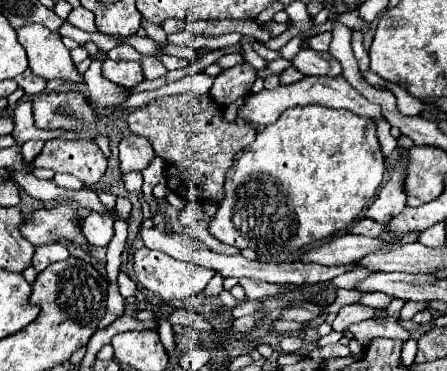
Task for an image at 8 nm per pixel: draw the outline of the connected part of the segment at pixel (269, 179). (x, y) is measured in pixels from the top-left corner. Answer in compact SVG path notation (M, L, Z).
M296 106L296 108L286 110L274 124L268 124L264 130L260 130L256 134L256 140L236 156L232 168L226 174L224 200L218 204L218 212L212 218L208 232L224 244L236 246L240 250L244 250L244 248L256 250L262 260L282 260L282 254L298 252L298 250L302 250L310 244L316 244L320 240L328 240L330 236L334 236L340 230L346 230L354 222L354 218L360 216L364 206L376 194L376 190L382 182L382 174L384 174L384 156L380 152L380 144L378 144L378 138L376 138L376 124L372 120L356 116L350 110L334 110L334 108L326 108L326 106Z

